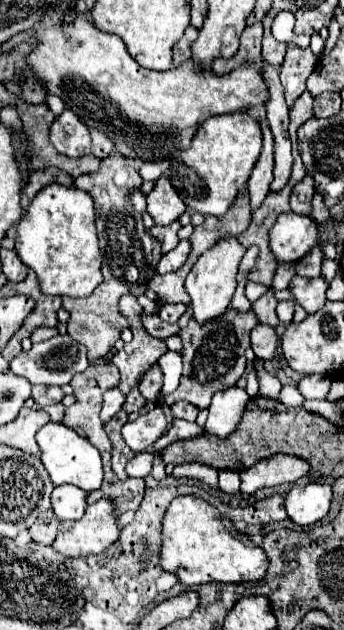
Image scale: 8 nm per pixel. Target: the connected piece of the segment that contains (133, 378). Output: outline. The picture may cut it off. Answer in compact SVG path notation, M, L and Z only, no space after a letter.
M123 295L121 297L121 311L127 313L131 321L131 331L133 331L133 341L127 343L119 353L113 355L113 365L121 373L121 383L119 389L123 393L129 393L133 387L139 385L141 377L157 363L157 359L167 353L167 345L161 339L151 337L143 323L143 307L139 305L135 295Z

